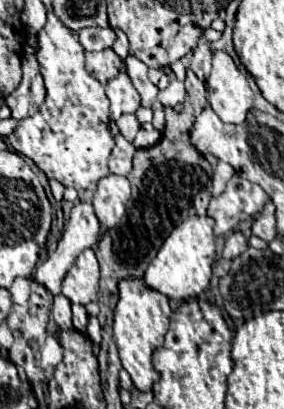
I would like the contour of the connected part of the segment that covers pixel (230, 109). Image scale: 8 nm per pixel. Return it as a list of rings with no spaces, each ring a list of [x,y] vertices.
[[[213,52],[213,70],[207,80],[207,98],[223,122],[245,122],[253,106],[253,92],[227,52]]]

